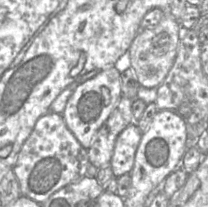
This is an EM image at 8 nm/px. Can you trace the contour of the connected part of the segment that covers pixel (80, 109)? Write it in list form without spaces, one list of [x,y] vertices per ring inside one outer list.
[[[115,67],[102,68],[95,77],[78,86],[72,93],[62,116],[68,129],[85,149],[90,147],[97,131],[108,119],[121,97],[121,73]]]

